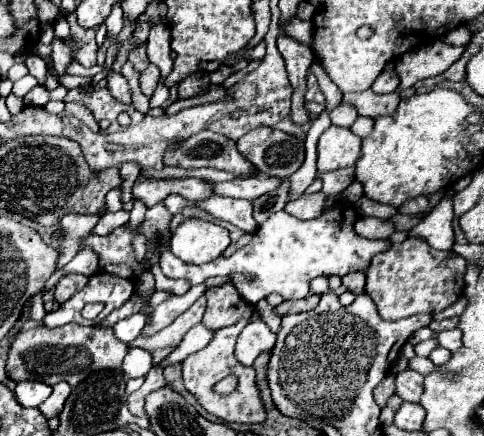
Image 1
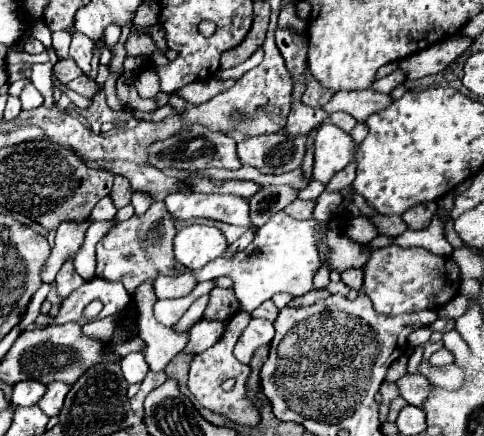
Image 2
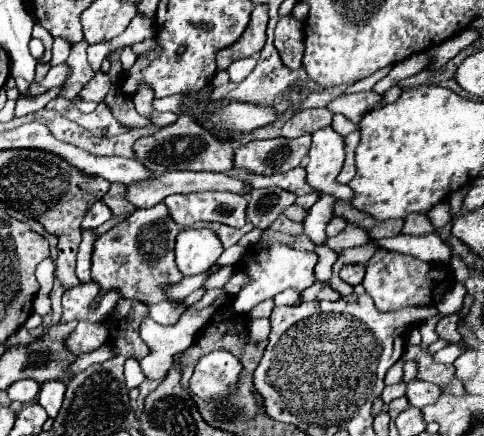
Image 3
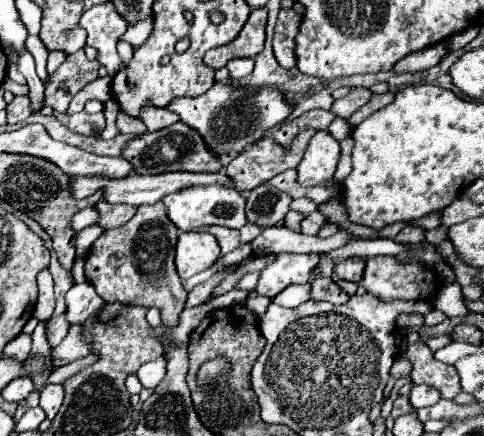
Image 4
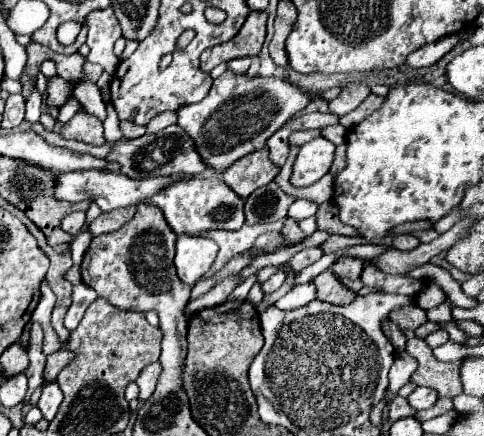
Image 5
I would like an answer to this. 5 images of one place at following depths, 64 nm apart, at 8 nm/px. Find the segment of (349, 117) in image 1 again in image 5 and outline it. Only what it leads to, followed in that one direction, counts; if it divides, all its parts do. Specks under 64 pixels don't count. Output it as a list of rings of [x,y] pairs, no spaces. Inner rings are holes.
[[[334,124],[334,126],[324,128],[324,130],[322,130],[322,136],[328,138],[330,142],[334,142],[336,146],[340,146],[340,144],[346,142],[346,130],[344,130],[344,126],[340,126],[340,124]]]

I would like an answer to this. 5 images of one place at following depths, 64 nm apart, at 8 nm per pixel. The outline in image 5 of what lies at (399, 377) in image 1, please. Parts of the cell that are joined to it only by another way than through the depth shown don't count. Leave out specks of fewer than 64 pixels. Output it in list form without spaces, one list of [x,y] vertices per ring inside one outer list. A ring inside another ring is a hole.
[[[418,386],[410,396],[408,396],[408,402],[412,408],[416,410],[424,410],[424,408],[432,408],[438,400],[438,392],[432,390],[432,388],[422,388]]]

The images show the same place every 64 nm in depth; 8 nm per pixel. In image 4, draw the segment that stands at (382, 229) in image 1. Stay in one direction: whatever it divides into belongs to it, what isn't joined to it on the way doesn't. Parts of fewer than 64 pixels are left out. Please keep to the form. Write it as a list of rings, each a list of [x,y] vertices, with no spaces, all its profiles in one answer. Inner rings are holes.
[[[264,228],[260,236],[252,240],[254,252],[332,252],[348,244],[354,236],[348,230],[338,230],[330,238],[318,238],[318,236],[306,236],[302,232],[294,232],[290,228]]]

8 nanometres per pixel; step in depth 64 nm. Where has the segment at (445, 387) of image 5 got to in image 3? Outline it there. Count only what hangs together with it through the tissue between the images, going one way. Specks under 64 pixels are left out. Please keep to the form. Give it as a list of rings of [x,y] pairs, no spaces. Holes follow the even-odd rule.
[[[406,345],[402,358],[404,360],[414,358],[418,362],[418,378],[420,380],[428,380],[438,386],[444,386],[454,376],[454,366],[434,362],[432,356],[426,350],[422,350],[420,346]]]

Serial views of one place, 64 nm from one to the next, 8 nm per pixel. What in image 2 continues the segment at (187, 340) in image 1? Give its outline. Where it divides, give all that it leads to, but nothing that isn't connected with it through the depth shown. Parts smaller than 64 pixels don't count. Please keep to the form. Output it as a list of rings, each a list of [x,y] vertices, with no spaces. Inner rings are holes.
[[[200,320],[198,324],[194,324],[190,328],[190,336],[188,336],[188,344],[182,350],[182,354],[198,354],[206,348],[210,348],[224,332],[228,322],[206,322]]]

